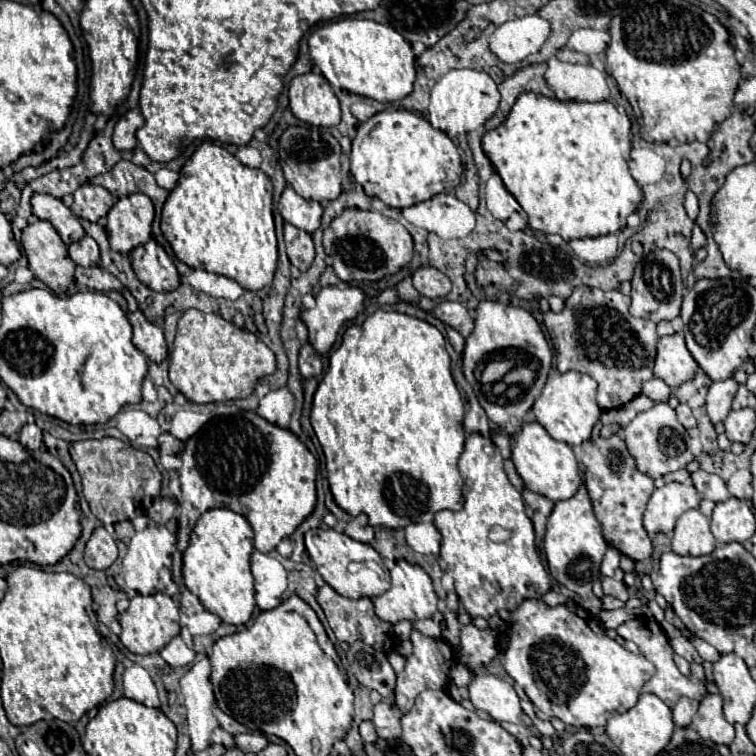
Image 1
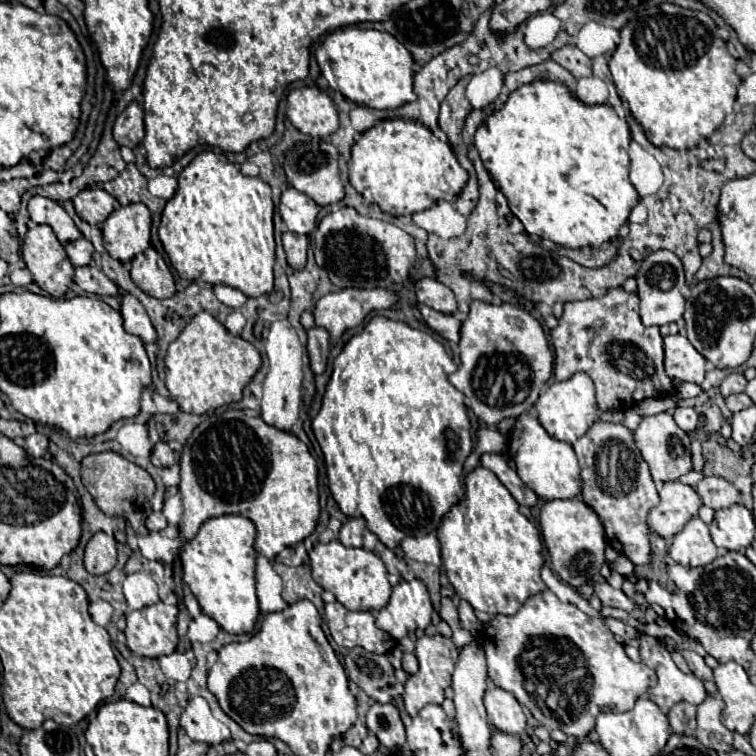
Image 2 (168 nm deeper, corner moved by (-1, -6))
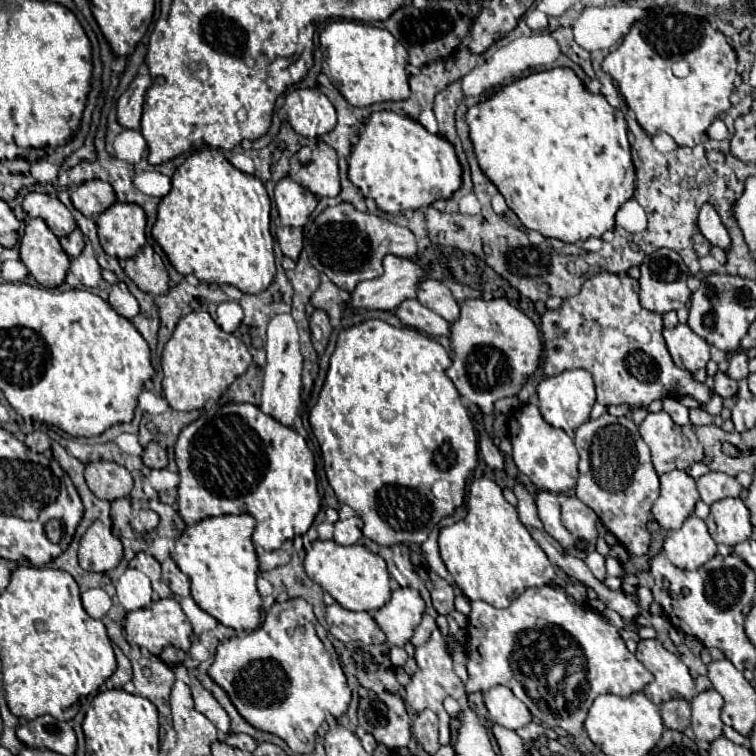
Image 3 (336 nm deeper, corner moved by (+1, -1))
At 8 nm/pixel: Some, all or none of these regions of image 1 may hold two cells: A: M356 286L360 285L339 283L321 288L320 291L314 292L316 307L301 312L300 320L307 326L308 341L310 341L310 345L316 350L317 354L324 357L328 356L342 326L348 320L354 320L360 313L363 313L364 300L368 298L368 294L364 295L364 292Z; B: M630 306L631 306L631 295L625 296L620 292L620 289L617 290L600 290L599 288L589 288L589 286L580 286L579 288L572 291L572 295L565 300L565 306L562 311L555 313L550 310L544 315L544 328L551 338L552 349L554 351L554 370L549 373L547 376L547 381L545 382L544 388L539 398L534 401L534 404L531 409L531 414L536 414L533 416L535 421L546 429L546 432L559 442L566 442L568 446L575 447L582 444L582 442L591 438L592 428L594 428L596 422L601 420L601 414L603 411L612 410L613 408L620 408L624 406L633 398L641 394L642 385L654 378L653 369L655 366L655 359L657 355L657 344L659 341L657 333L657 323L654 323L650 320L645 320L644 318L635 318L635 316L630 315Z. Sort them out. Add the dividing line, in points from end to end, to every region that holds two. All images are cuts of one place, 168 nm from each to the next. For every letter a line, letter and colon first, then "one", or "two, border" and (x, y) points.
A: one
B: two, border (555, 371), (577, 370), (587, 373), (597, 384), (595, 400), (603, 410)

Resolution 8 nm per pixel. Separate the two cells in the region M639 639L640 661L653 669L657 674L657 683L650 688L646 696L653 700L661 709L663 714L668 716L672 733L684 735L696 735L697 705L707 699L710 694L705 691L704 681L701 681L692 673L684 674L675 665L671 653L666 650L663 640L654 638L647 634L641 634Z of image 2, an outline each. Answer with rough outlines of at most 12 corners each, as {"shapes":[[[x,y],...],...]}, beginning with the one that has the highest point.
{"shapes":[[[644,633],[640,661],[657,674],[646,696],[666,715],[678,702],[696,707],[710,694],[684,674],[663,640]],[[678,702],[667,714],[672,733],[696,735],[697,707]]]}

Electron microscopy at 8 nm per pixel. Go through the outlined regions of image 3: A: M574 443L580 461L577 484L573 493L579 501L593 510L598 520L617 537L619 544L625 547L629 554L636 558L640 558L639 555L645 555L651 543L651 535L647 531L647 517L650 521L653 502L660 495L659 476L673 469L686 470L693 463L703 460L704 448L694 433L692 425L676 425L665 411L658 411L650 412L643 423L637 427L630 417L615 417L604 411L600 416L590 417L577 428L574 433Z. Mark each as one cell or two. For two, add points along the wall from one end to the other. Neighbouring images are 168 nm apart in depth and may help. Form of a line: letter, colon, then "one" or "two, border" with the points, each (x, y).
A: two, border (638, 427), (640, 437), (648, 446), (652, 466), (658, 476)

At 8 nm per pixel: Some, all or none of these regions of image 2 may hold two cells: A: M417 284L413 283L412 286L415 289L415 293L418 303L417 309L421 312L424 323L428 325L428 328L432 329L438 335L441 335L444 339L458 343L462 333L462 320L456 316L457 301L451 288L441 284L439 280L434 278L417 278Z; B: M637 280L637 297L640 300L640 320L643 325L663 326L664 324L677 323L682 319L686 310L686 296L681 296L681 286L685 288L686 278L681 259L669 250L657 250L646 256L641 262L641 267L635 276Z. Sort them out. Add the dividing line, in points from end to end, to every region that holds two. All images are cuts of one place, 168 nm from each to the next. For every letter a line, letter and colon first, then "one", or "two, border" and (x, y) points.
A: two, border (418, 303), (424, 303), (444, 313), (455, 313)
B: one

